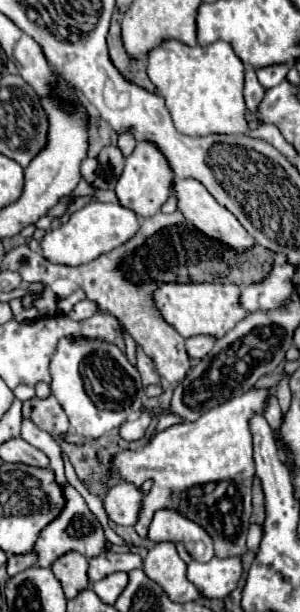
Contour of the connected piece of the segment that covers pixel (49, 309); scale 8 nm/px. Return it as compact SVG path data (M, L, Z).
M47 287L45 293L39 299L35 299L35 307L41 317L51 317L57 309L57 295Z

